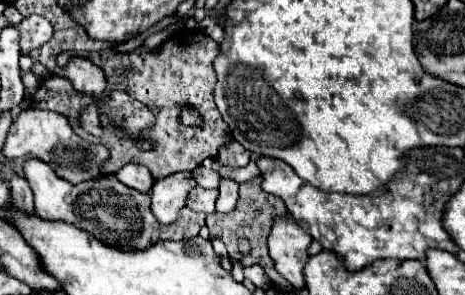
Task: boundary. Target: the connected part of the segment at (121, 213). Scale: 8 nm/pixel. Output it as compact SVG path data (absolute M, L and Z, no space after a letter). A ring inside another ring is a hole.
M29 159L25 161L25 179L29 181L35 197L35 213L41 219L73 223L85 229L87 233L91 233L93 237L99 237L99 241L109 247L149 249L149 245L155 245L157 241L163 241L167 237L175 241L191 239L206 224L206 214L183 207L179 211L177 221L173 221L171 225L161 225L151 213L151 197L147 193L133 191L131 187L123 185L121 181L109 175L73 185L57 177L47 163L39 159ZM167 227L169 227L169 233L167 233Z

